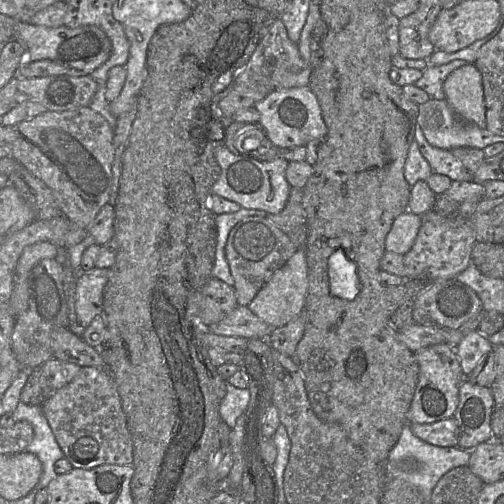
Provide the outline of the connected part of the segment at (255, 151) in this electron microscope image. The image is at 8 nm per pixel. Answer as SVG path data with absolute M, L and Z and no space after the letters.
M231 121L225 145L235 154L248 155L261 161L278 157L279 148L268 138L260 123Z

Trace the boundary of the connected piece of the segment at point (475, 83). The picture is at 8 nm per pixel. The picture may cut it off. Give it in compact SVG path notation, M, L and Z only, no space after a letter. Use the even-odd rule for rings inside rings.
M475 63L452 71L444 81L443 90L445 100L459 119L486 128L482 75Z

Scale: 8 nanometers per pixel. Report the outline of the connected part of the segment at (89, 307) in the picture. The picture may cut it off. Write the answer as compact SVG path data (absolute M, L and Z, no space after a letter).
M95 267L89 271L77 271L75 313L80 329L102 313L103 292L109 273L109 269Z

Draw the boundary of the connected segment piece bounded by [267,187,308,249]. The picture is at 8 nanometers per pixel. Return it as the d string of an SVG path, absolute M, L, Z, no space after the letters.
M291 187L285 208L278 214L267 217L286 233L298 249L304 249L307 243L307 215L303 206L303 189Z

